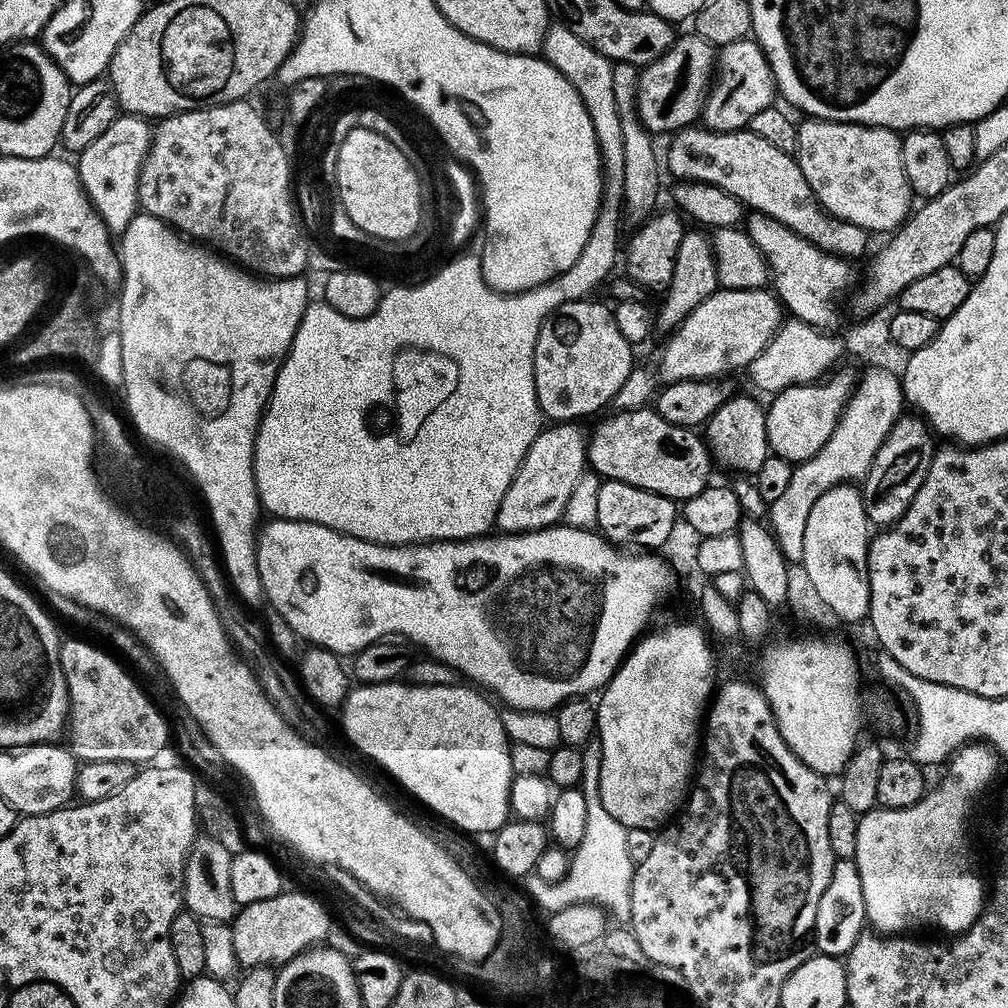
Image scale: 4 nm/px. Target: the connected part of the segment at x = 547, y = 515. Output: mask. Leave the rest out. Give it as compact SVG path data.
M556 422L530 442L530 450L526 450L526 458L522 458L514 482L506 486L502 506L498 506L495 527L501 533L537 532L563 521L566 501L588 464L588 436L580 426L576 422Z

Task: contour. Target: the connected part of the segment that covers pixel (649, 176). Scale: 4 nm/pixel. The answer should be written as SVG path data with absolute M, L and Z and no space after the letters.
M613 61L611 74L613 75L615 105L621 119L623 157L625 159L625 169L623 171L624 207L622 214L625 227L634 230L643 224L657 207L655 204L660 192L660 170L652 142L653 137L644 124L641 123L636 112L639 67L628 62Z

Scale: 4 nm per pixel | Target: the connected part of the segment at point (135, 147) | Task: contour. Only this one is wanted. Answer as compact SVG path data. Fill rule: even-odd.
M120 114L110 130L106 130L106 134L94 138L94 142L90 142L90 146L79 153L80 184L84 187L89 202L96 207L96 213L113 234L124 233L126 226L130 226L130 222L138 214L138 182L144 159L148 156L148 147L152 145L153 131L153 125L145 117Z

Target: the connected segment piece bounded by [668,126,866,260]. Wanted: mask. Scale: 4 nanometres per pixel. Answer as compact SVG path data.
M703 126L680 129L671 137L668 168L679 181L700 181L732 194L751 211L766 214L794 230L819 249L841 259L854 260L864 252L864 228L829 215L816 200L801 166L788 152L760 138L748 129L715 132Z

